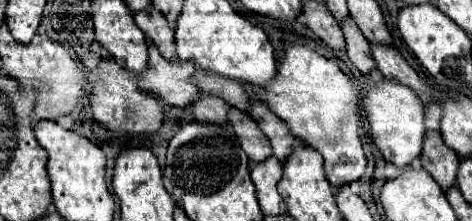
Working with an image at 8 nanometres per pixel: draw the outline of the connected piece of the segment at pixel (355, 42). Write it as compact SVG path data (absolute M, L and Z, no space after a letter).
M347 17L345 21L339 21L341 31L345 35L345 43L347 43L347 55L351 59L351 63L363 71L369 73L375 67L375 61L371 59L371 47L367 43L367 39L363 39L363 33L359 31L359 27L355 25L355 21L351 17Z

